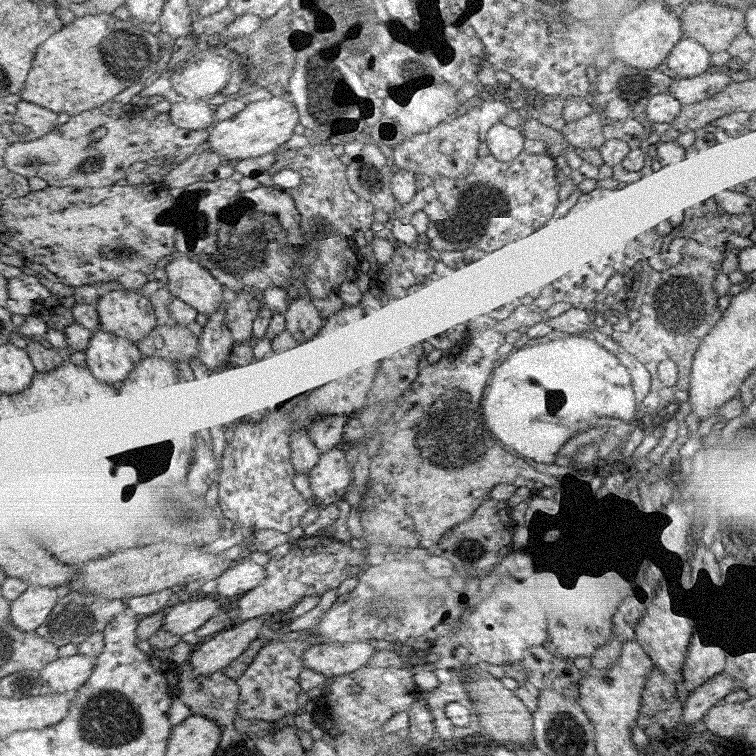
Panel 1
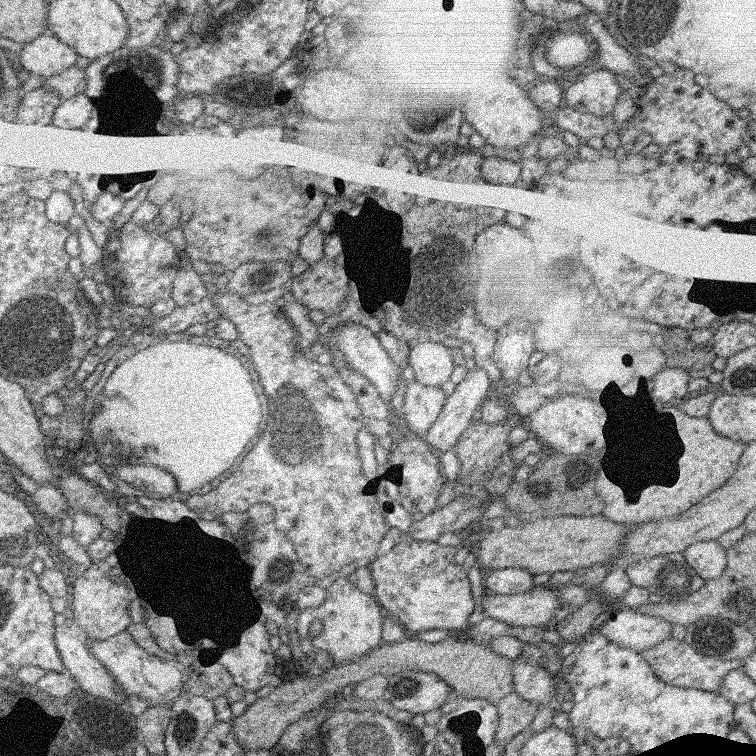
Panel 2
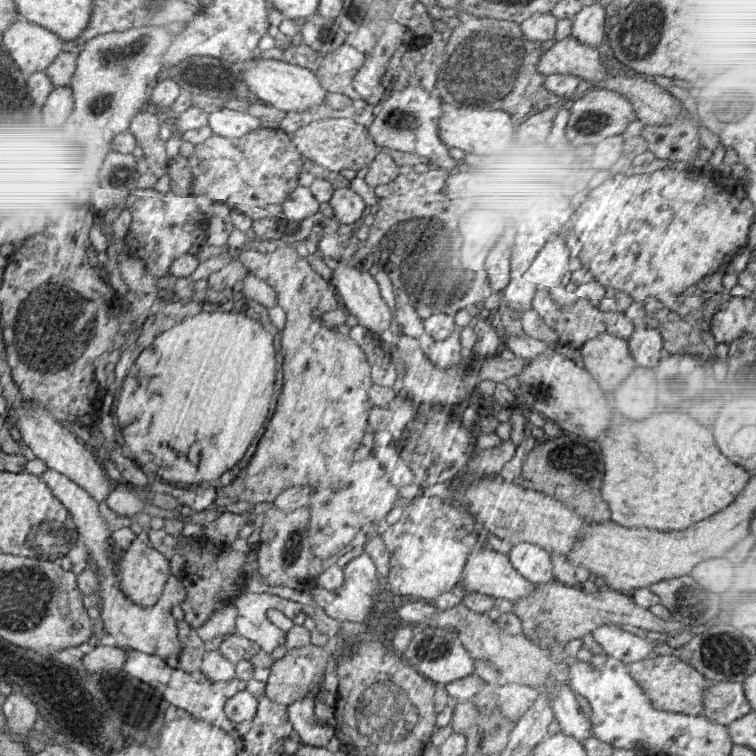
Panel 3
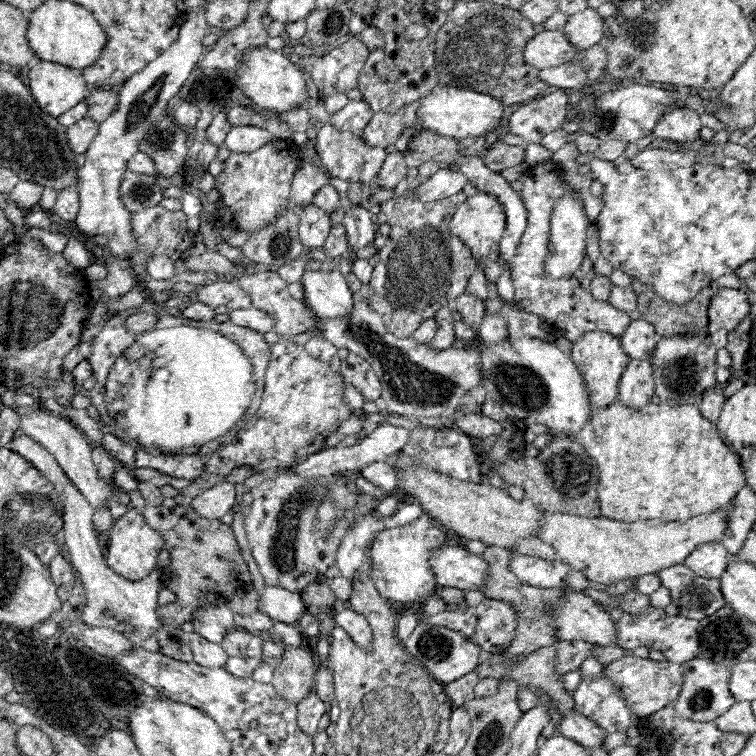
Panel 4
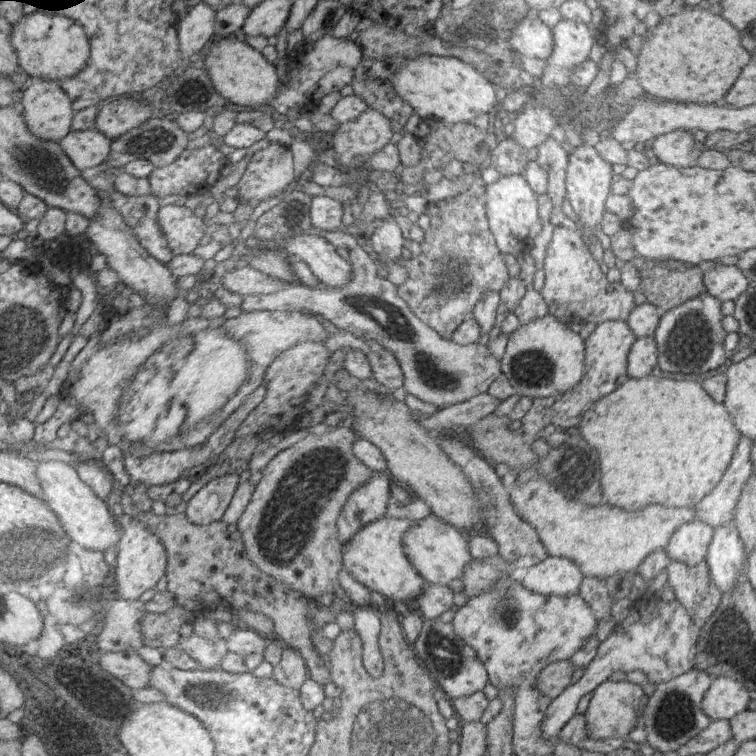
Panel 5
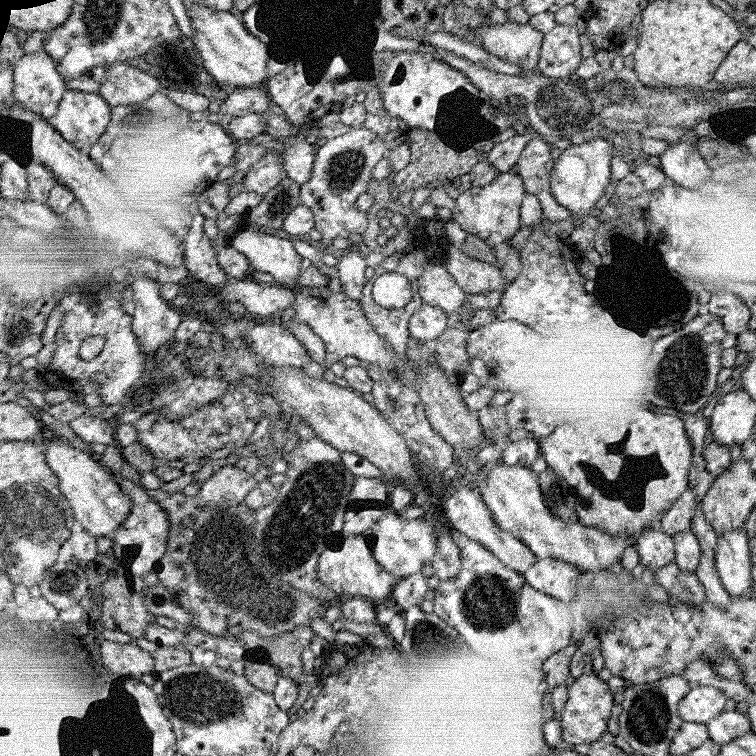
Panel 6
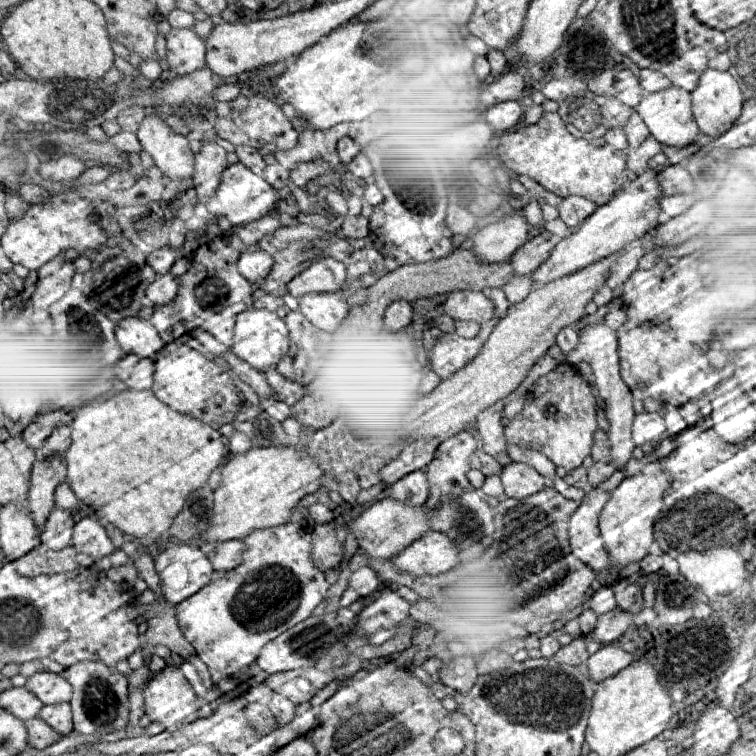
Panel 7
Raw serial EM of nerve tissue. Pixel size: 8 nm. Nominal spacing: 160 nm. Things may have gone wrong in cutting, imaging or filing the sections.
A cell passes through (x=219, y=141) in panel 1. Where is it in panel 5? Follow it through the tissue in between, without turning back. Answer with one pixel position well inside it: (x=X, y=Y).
(x=452, y=90)

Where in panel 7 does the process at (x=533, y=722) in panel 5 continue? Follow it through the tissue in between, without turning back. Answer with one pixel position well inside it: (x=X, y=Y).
(x=275, y=585)

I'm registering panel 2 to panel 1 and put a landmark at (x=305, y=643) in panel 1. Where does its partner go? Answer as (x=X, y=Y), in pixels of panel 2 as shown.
(x=428, y=675)

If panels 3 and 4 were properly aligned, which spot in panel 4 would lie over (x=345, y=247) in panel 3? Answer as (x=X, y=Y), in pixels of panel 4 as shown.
(x=332, y=267)

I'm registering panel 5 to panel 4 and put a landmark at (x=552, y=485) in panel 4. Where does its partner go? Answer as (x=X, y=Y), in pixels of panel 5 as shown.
(x=559, y=472)

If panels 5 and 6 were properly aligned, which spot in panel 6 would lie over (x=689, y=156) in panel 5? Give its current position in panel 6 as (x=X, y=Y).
(x=686, y=160)

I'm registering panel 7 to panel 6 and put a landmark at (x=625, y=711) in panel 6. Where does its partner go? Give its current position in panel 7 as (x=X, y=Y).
(x=117, y=695)

